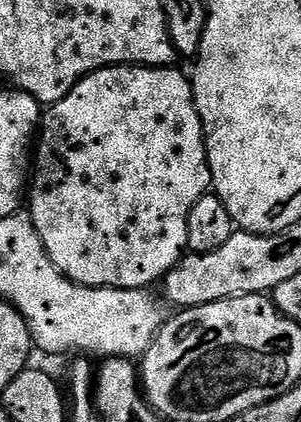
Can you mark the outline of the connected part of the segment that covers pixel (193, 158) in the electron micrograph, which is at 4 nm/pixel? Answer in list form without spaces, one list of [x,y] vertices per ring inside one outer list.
[[[105,66],[103,70],[95,70],[92,74],[87,74],[65,98],[58,100],[53,106],[47,107],[42,114],[42,125],[38,130],[38,141],[34,146],[34,173],[30,178],[30,194],[32,190],[32,223],[46,248],[53,264],[59,268],[64,277],[76,282],[80,286],[109,286],[115,290],[142,290],[152,288],[152,285],[159,283],[180,263],[181,258],[185,257],[188,250],[188,241],[186,240],[186,220],[190,216],[190,208],[198,204],[198,200],[209,193],[212,184],[212,173],[208,167],[208,153],[204,147],[204,125],[196,111],[196,102],[192,99],[192,84],[189,75],[179,74],[176,68],[153,68],[150,66]]]

